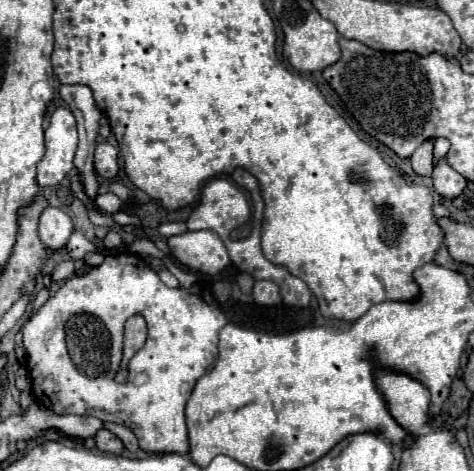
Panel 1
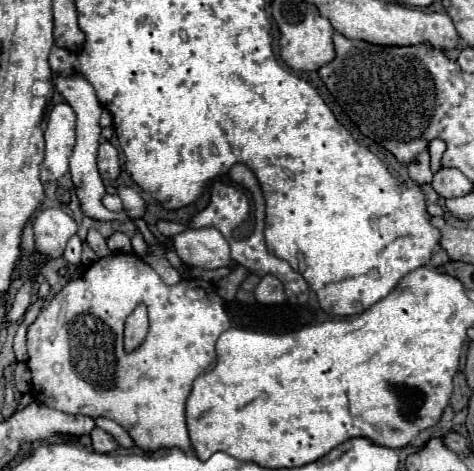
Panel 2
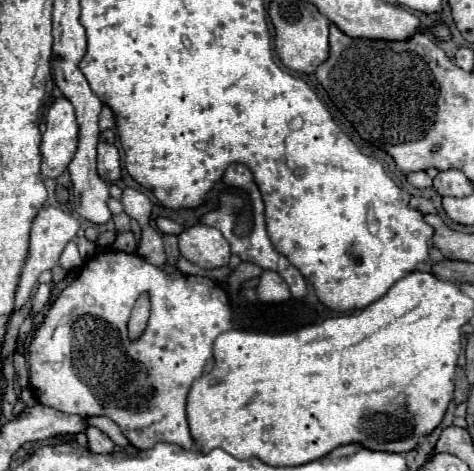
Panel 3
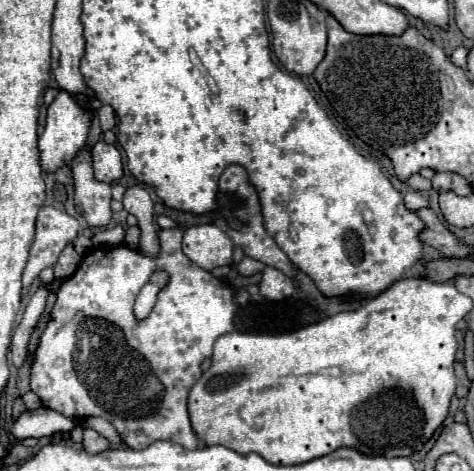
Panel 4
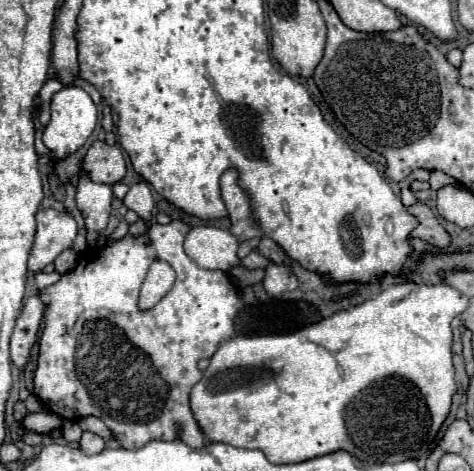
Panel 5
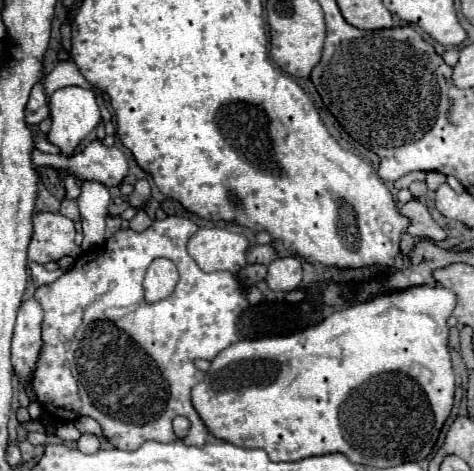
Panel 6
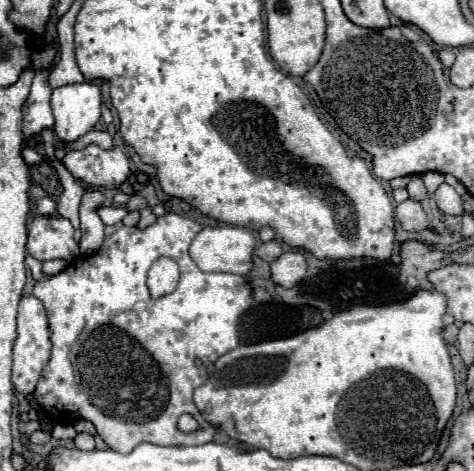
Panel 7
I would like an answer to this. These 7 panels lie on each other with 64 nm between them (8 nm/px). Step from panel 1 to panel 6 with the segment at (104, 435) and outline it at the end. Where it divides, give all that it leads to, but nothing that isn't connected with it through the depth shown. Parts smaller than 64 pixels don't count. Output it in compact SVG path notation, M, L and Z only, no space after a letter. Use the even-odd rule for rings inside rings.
M82 434L76 444L78 444L78 450L84 454L94 454L96 450L100 450L100 442L94 434Z

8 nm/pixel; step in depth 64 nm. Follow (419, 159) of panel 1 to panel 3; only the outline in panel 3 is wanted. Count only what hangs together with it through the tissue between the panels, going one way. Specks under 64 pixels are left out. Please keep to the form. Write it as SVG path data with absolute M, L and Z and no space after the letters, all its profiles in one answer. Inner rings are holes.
M412 172L412 174L408 174L408 182L410 182L410 186L414 186L414 188L418 188L418 190L422 190L422 188L430 188L432 186L432 180L428 178L428 174L426 172Z

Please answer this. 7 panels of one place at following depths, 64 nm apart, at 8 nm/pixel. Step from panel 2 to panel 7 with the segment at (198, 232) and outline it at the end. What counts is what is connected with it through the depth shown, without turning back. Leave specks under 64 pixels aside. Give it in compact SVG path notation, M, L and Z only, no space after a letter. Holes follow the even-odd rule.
M222 224L220 226L202 226L202 232L194 238L190 246L190 256L204 272L230 272L230 274L248 274L252 264L252 254L256 248L256 236L242 226Z

